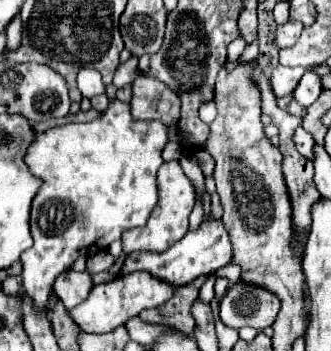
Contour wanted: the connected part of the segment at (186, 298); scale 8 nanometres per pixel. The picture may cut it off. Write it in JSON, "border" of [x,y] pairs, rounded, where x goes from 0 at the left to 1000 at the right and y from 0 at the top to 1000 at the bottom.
{"border":[[[607,786],[577,806],[538,818],[523,832],[523,849],[477,877],[432,883],[420,900],[444,917],[486,917],[517,923],[553,952],[577,952],[589,940],[589,912],[577,900],[577,866],[595,855],[607,815],[625,798]]]}

